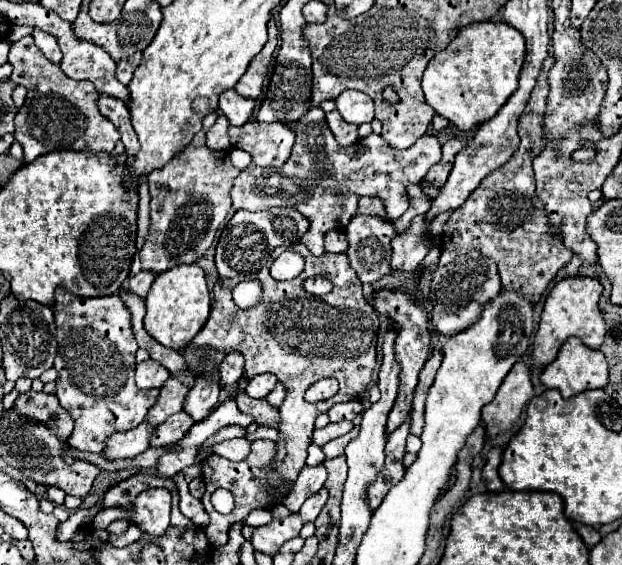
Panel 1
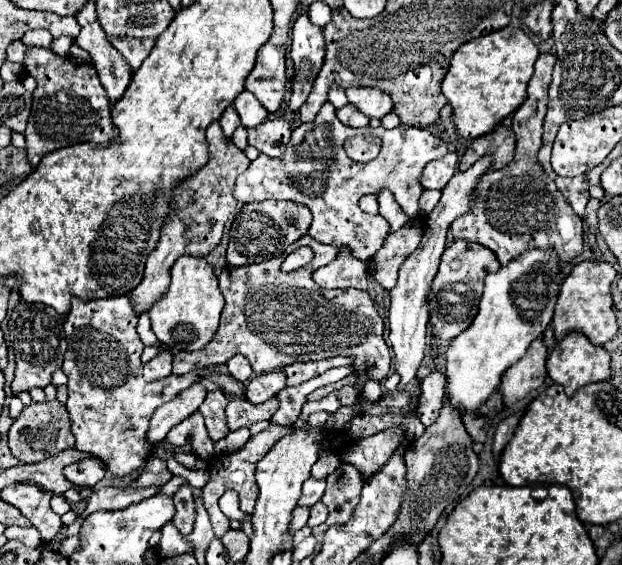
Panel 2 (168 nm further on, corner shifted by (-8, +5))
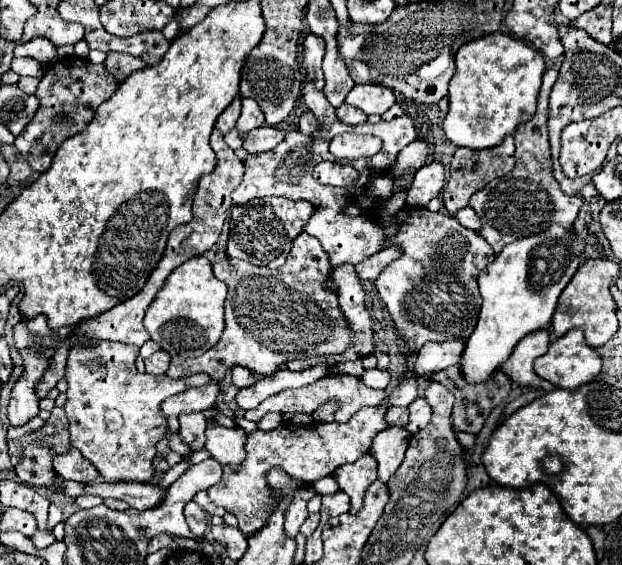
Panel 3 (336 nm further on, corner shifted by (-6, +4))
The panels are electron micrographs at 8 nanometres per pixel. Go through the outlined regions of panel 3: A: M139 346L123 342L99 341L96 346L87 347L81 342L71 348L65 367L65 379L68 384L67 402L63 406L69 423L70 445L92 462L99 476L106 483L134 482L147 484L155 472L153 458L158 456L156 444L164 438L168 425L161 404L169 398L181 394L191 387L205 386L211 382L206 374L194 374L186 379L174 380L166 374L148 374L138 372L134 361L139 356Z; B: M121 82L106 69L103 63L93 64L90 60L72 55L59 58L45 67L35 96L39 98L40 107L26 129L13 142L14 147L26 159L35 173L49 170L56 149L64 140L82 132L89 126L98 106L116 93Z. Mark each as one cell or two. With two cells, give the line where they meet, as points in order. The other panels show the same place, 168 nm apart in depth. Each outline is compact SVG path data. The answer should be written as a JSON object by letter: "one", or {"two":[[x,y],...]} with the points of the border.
{"A":"one","B":"one"}

